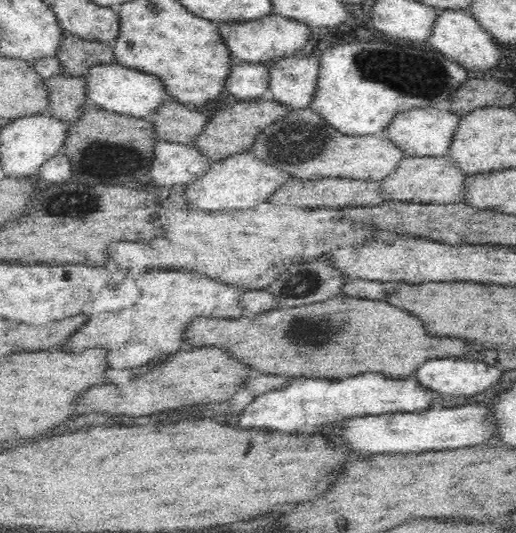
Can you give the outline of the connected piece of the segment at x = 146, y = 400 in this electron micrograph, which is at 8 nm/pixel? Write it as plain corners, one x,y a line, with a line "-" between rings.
217,347
177,351
165,363
160,361
159,365
161,367
155,367
153,371
129,381
127,385
123,385
123,389
117,389
115,385
91,387
77,399
77,403
109,415
141,417
165,409
175,409
179,405
227,401
235,395
235,391
243,385
243,381
249,375
247,367
239,367
235,358
229,357
225,350

